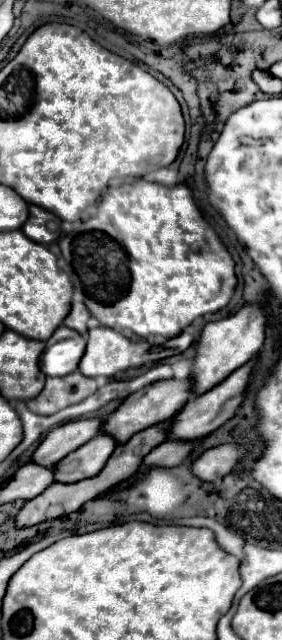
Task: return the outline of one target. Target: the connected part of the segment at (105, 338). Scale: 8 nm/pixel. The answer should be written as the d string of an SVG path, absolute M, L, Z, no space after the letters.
M97 326L89 330L87 336L87 350L79 362L79 370L89 376L115 376L119 370L127 370L127 368L137 368L143 366L147 360L155 360L153 356L153 346L147 344L145 340L129 340L123 334L115 332L113 328L105 328L105 326Z

